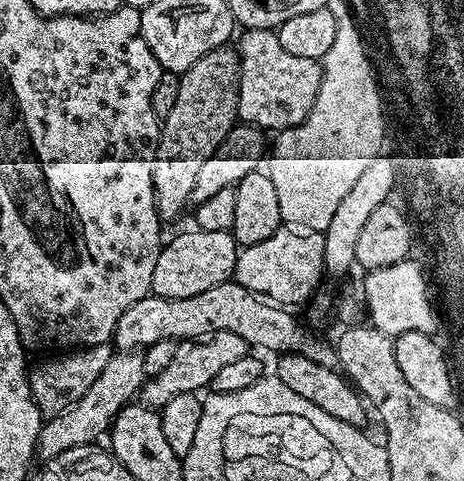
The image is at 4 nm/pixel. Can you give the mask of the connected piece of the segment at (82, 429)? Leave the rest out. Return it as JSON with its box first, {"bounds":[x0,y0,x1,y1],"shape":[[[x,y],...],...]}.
{"bounds":[36,351,146,461],"shape":[[[135,351],[114,353],[104,371],[80,399],[61,414],[50,417],[44,422],[38,433],[36,445],[38,458],[46,461],[49,458],[55,458],[62,451],[69,450],[71,447],[96,442],[99,435],[103,434],[104,436],[110,430],[110,425],[116,414],[136,398],[136,395],[142,390],[146,378],[142,354]]]}

